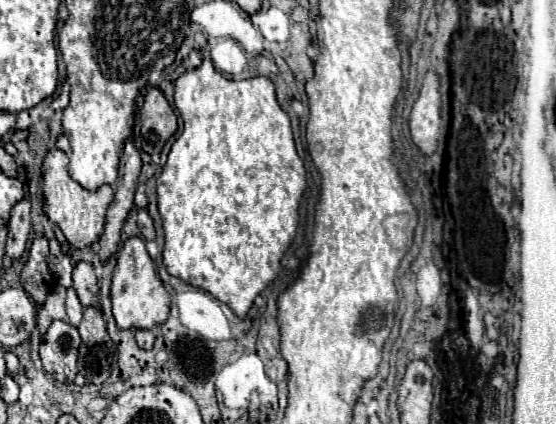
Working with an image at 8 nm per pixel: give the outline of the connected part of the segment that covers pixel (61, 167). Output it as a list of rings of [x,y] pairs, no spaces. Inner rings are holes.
[[[51,149],[43,161],[43,213],[49,221],[57,223],[63,231],[65,239],[71,247],[87,247],[97,241],[101,229],[105,225],[105,211],[109,201],[113,201],[113,189],[109,185],[97,189],[97,193],[89,193],[79,183],[75,183],[67,173],[67,155],[59,149]]]

